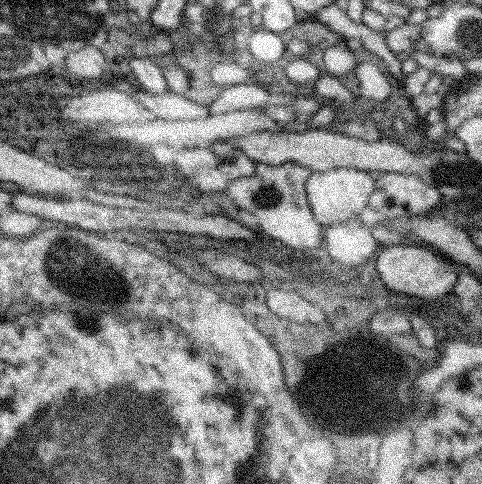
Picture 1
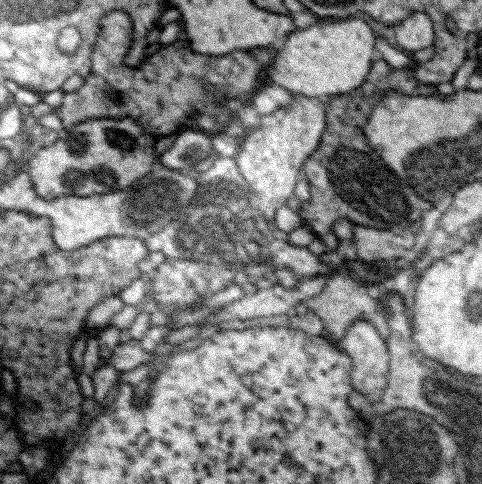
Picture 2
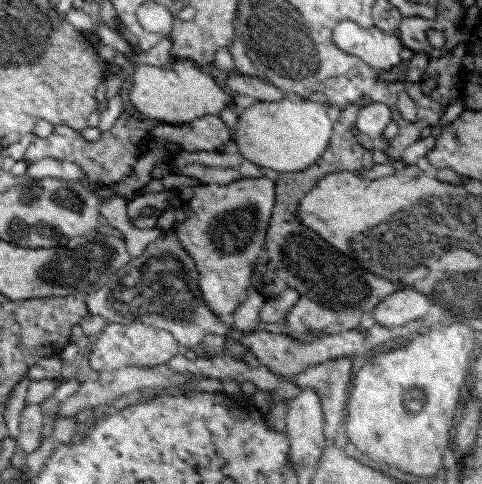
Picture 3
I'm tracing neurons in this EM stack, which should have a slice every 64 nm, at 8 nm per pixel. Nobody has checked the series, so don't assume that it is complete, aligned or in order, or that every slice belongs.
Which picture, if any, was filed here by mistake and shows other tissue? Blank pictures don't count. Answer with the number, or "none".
1

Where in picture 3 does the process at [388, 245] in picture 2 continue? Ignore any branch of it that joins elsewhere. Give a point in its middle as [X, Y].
[306, 321]

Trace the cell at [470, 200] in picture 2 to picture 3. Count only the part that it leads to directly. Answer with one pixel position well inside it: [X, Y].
[409, 306]

